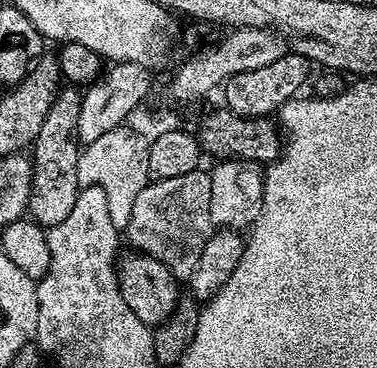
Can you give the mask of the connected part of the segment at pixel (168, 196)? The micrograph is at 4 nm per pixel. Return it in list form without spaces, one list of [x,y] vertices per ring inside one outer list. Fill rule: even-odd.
[[[197,169],[182,173],[182,177],[152,179],[145,185],[138,197],[132,199],[126,239],[132,242],[131,246],[135,250],[162,261],[162,265],[170,269],[177,281],[188,281],[213,230],[210,217],[210,174],[207,170]]]

